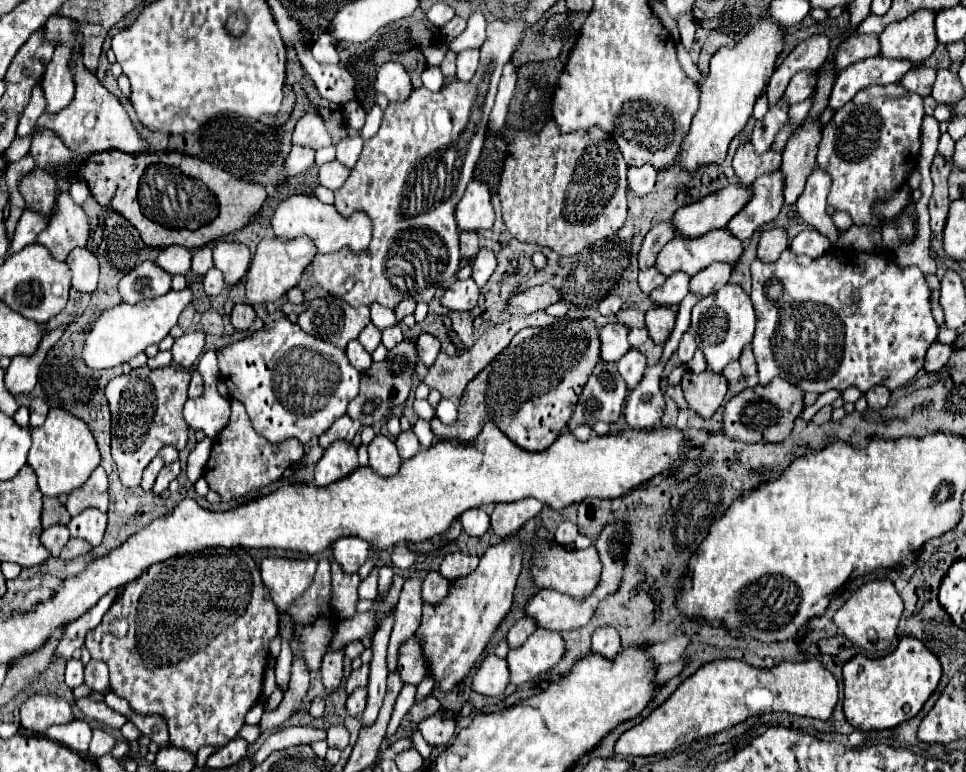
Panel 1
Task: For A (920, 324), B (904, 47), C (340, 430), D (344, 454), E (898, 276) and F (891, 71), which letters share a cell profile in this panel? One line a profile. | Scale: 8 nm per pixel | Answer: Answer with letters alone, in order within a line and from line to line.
A E
B
C
D
F

